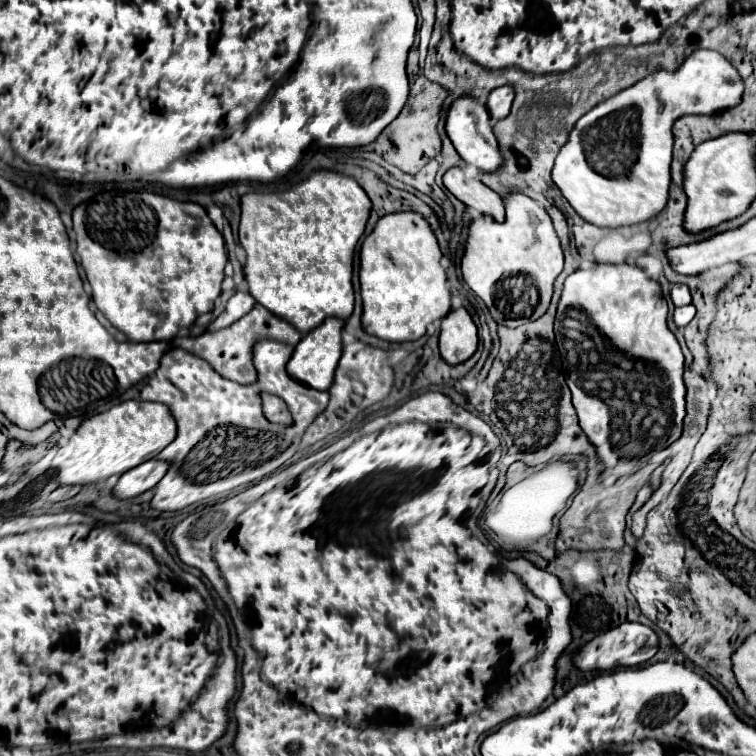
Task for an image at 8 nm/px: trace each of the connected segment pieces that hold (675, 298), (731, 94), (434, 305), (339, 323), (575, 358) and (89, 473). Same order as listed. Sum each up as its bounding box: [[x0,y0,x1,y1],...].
[[670,283,692,307],[552,49,744,229],[360,211,450,341],[286,319,344,391],[554,263,686,477],[52,401,176,485]]

